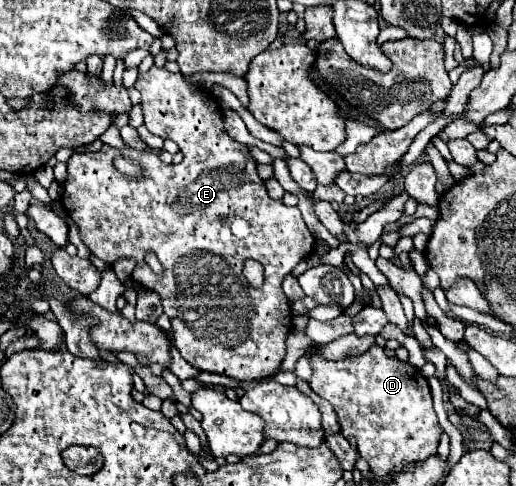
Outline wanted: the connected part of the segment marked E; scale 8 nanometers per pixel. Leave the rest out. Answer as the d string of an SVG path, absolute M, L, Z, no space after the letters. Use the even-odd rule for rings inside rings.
M155 66L137 78L135 88L141 92L147 130L177 142L185 162L163 164L159 154L153 154L149 148L137 150L127 144L119 148L119 152L109 144L103 144L97 152L75 152L67 162L69 172L61 202L69 218L77 224L79 238L97 258L107 264L115 264L119 258L137 262L131 274L133 282L161 294L163 310L171 320L173 344L193 368L225 374L235 380L263 380L279 368L285 356L285 336L291 330L291 308L281 290L281 282L295 264L311 254L315 236L309 232L297 206L289 208L269 198L257 174L255 158L225 132L221 110L205 90L191 88L181 72L171 74ZM117 154L139 160L145 168L145 176L135 180L119 174L113 166L113 156ZM149 252L157 254L159 262L167 268L161 276L149 270L145 262L145 254ZM247 258L263 264L263 290L255 290L247 284L241 272Z

